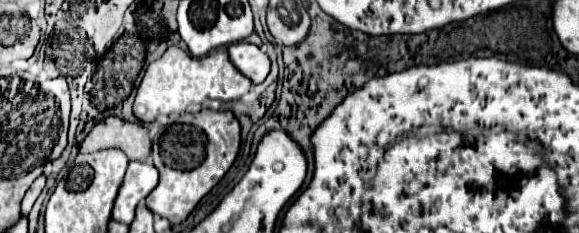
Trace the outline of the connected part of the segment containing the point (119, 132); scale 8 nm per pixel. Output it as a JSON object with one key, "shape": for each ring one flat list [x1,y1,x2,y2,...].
{"shape":[[109,116,93,126,81,144,81,152,97,152,105,148,119,148,129,156,129,160,147,162,151,154,149,132,141,124]]}

